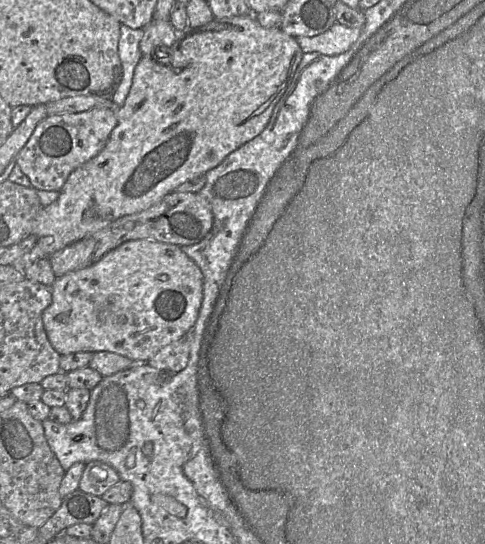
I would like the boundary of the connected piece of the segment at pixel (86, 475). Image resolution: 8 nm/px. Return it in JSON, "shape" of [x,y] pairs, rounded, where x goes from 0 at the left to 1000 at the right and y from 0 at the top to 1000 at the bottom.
{"shape":[[[186,847],[175,853],[163,899],[188,910],[208,912],[245,884],[247,877],[233,858],[208,847]]]}

